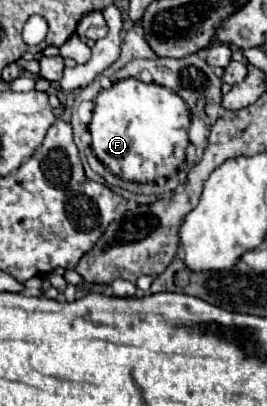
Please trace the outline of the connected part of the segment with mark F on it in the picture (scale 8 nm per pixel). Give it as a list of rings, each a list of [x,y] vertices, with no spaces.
[[[136,78],[114,82],[96,96],[92,122],[92,150],[116,176],[136,182],[156,182],[178,170],[188,146],[190,112],[186,102],[160,84],[144,84]]]

